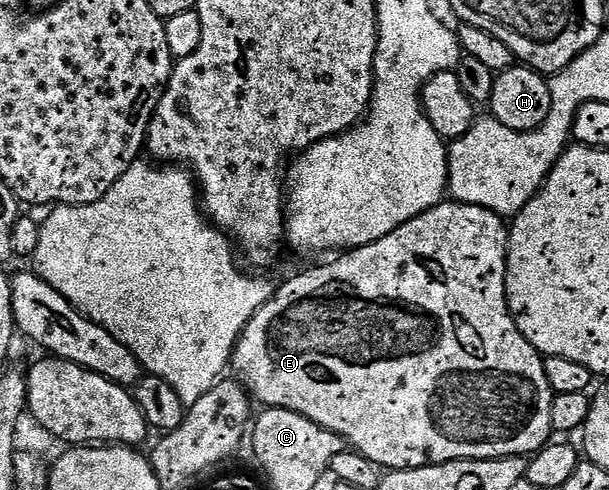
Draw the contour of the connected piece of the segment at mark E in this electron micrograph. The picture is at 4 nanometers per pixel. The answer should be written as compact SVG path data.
M446 200L440 202L435 208L431 208L427 212L423 212L419 216L415 216L411 220L407 220L407 224L403 224L399 228L395 228L395 232L391 232L387 236L383 236L379 240L375 240L366 246L359 246L356 250L350 250L342 253L334 262L329 262L326 266L317 266L314 270L305 270L302 274L294 276L290 282L285 282L282 286L276 287L275 293L269 299L267 304L263 304L263 308L259 308L259 312L255 312L255 316L251 316L251 320L247 324L247 328L241 333L241 339L237 341L237 346L233 350L232 369L237 369L236 377L240 379L246 390L262 407L283 408L291 412L299 412L299 416L307 416L309 420L315 420L315 424L319 424L323 428L327 428L331 432L338 434L340 438L344 438L346 443L358 454L367 456L367 460L371 460L375 465L390 470L410 470L411 468L423 468L424 466L434 466L435 464L443 464L444 462L458 462L459 460L467 460L468 458L516 458L518 456L533 456L542 446L550 441L551 435L554 433L551 424L551 404L554 400L553 389L547 380L547 372L545 371L545 358L537 353L534 348L523 336L523 332L519 332L519 328L515 324L513 314L509 310L509 297L505 291L505 277L507 276L507 268L509 267L509 231L506 219L502 215L491 212L482 206L472 206L466 202L456 200Z

